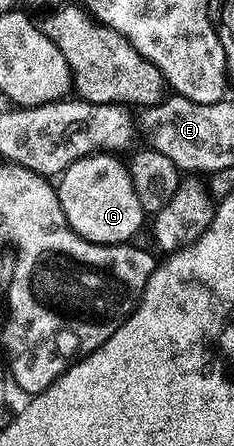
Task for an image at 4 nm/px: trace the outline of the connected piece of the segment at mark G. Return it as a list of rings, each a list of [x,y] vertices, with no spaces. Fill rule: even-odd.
[[[113,153],[88,155],[75,165],[71,165],[61,172],[59,182],[56,184],[59,205],[63,205],[63,213],[71,225],[71,229],[79,237],[83,237],[92,243],[129,243],[132,235],[141,227],[141,222],[146,222],[147,214],[136,195],[133,177],[128,166],[120,163],[118,156]]]

